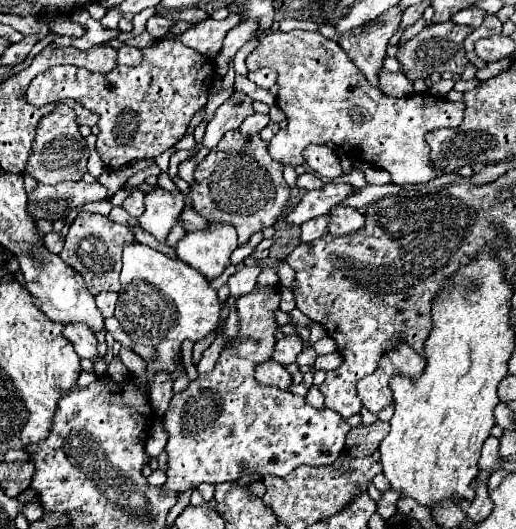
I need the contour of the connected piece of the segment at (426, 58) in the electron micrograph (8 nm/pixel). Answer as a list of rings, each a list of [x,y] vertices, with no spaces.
[[[453,21],[449,23],[437,23],[437,25],[427,25],[419,35],[409,39],[403,47],[399,47],[397,59],[403,65],[403,73],[415,81],[419,77],[427,79],[431,73],[453,73],[461,75],[469,63],[465,49],[463,49],[463,39],[471,33],[473,29],[469,25],[457,25]]]

